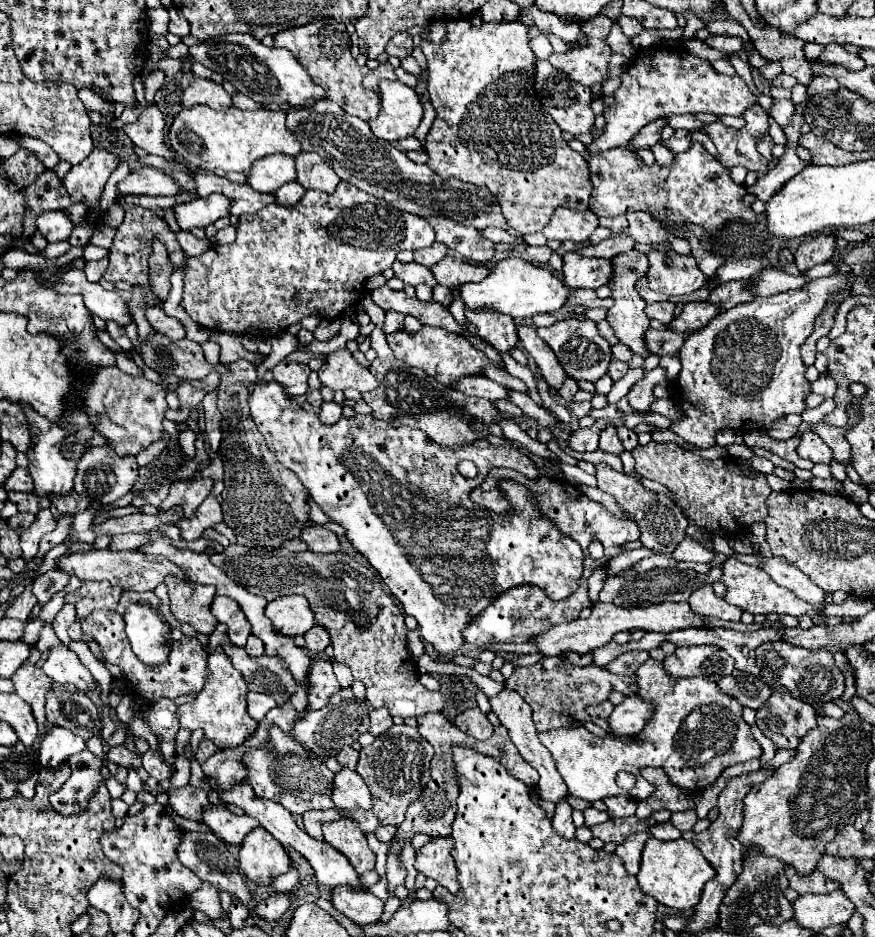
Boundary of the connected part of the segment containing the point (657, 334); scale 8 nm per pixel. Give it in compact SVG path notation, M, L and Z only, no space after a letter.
M648 330L646 344L652 354L658 356L678 356L688 334L676 334L670 330Z

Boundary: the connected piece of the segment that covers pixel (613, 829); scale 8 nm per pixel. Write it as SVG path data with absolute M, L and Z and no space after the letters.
M636 816L630 818L610 818L608 822L600 824L600 826L592 826L592 834L594 838L600 838L602 842L612 842L612 844L620 844L620 840L624 840L624 836L636 832L638 826L652 826L652 816L646 820L640 820Z

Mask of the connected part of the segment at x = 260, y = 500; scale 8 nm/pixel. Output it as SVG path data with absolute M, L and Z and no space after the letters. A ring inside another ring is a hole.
M236 360L230 364L230 372L222 376L220 386L218 386L218 410L222 412L222 444L220 444L220 452L222 452L222 462L224 462L224 504L222 504L222 512L224 512L224 522L234 530L238 544L246 544L246 546L266 546L266 548L278 548L284 544L284 540L288 538L298 538L300 530L304 528L306 522L310 522L308 518L308 492L302 486L302 482L292 474L292 470L284 468L276 456L268 450L268 446L264 444L262 434L258 432L254 420L250 418L250 410L248 410L248 396L250 390L244 386L246 382L256 384L256 366L248 360Z

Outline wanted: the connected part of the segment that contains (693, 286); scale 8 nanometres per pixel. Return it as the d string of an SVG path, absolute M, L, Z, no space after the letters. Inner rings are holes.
M672 248L650 250L648 254L648 284L652 290L666 296L688 296L700 290L708 276L704 276L694 260L694 256L684 256ZM688 260L688 268L684 264Z

